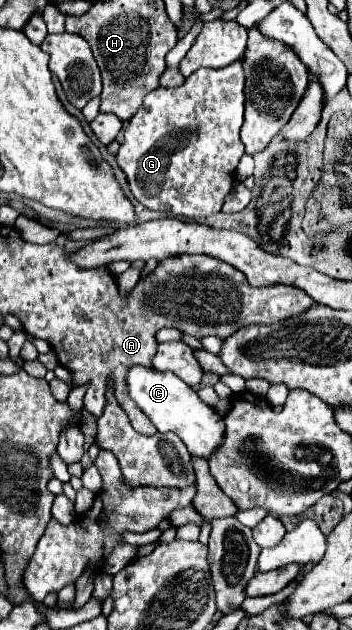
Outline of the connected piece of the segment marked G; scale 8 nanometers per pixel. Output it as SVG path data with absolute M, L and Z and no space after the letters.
M236 60L230 66L224 66L224 68L218 68L218 70L200 68L190 78L186 78L186 82L178 88L156 88L156 90L152 90L144 98L144 104L140 106L138 114L128 122L128 126L124 130L124 142L120 144L120 150L116 154L118 166L128 178L132 196L150 210L162 210L162 212L168 212L168 214L174 214L174 216L186 216L186 218L194 218L194 220L220 212L220 208L224 204L224 198L232 190L236 166L238 166L238 162L244 154L244 148L242 148L242 142L240 142L240 126L242 126L242 120L244 120L242 116L244 116L244 68L242 68L242 60Z

